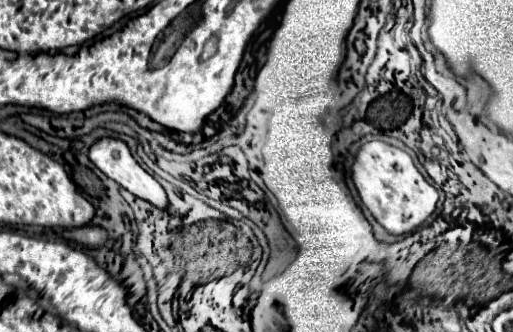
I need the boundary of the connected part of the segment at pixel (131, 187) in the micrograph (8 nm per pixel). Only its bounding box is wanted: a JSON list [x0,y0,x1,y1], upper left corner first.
[88,139,168,211]

